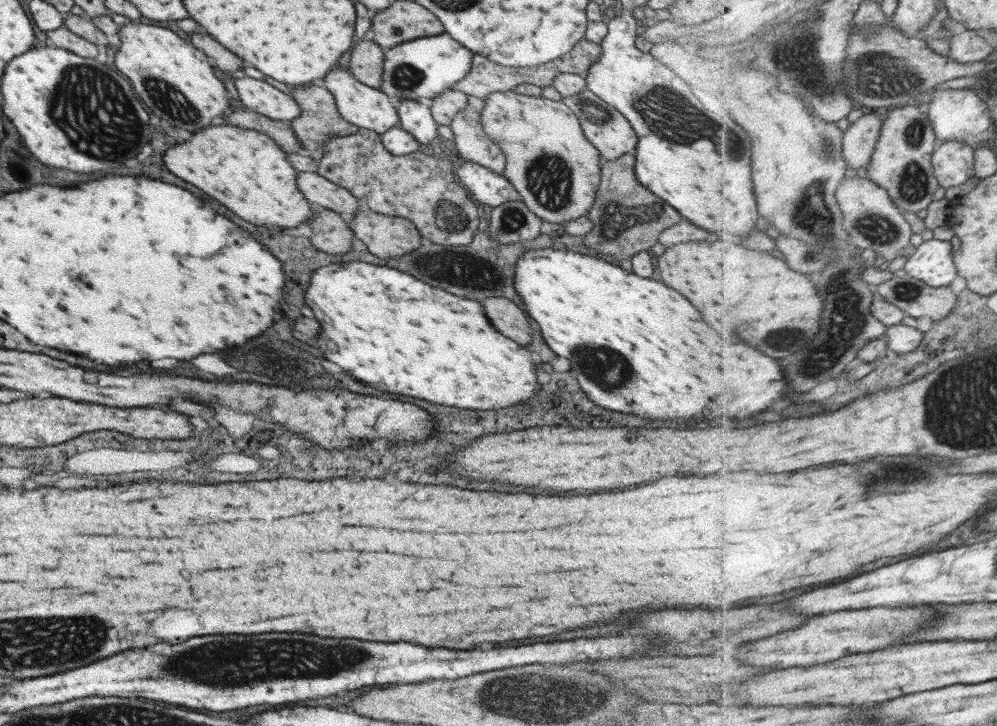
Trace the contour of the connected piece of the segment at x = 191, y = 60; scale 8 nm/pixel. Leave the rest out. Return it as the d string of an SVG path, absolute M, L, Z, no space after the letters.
M138 20L128 21L119 29L122 45L118 47L115 56L115 65L122 75L129 78L129 82L138 92L138 96L146 102L146 106L162 120L166 120L170 126L184 128L188 132L198 132L200 128L206 128L212 124L214 118L220 118L224 114L224 108L229 106L229 97L226 87L212 71L209 57L194 45L188 44L178 34L169 28L148 26Z

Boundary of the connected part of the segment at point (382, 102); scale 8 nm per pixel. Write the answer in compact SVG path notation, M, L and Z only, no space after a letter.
M348 67L336 68L324 78L324 86L333 94L335 104L344 120L356 125L360 129L368 129L383 135L387 130L399 124L397 109L394 108L390 98L380 89L369 87L360 82Z

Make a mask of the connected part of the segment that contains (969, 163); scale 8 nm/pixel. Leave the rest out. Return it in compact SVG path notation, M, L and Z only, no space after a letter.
M964 141L941 143L935 151L934 164L940 184L946 189L966 184L978 176L977 149Z

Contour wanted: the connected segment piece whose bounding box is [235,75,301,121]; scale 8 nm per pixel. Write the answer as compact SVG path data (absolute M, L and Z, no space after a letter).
M236 76L235 86L240 101L248 109L260 112L272 120L294 120L301 115L300 105L294 98L262 80Z

